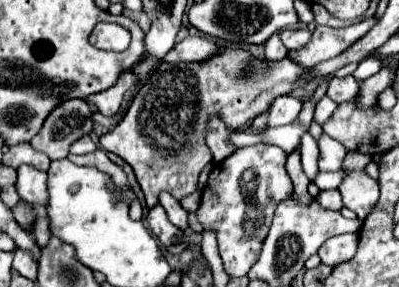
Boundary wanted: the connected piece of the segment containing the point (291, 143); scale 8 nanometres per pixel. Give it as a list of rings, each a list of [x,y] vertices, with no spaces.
[[[328,75],[324,81],[320,81],[320,85],[316,87],[316,91],[312,93],[312,97],[304,103],[302,111],[300,111],[300,117],[290,123],[290,125],[284,125],[284,127],[274,127],[274,129],[266,129],[262,133],[256,133],[256,141],[258,143],[272,143],[280,149],[284,149],[286,155],[294,153],[300,149],[300,141],[302,141],[302,135],[310,129],[310,123],[312,123],[312,115],[314,115],[314,107],[316,103],[326,95],[326,89],[332,81],[332,75]]]

